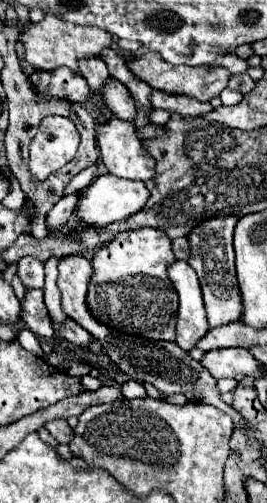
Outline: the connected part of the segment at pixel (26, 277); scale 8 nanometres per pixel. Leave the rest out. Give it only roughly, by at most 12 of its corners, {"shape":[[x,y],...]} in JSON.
{"shape":[[23,257],[17,275],[27,289],[43,289],[43,263]]}

